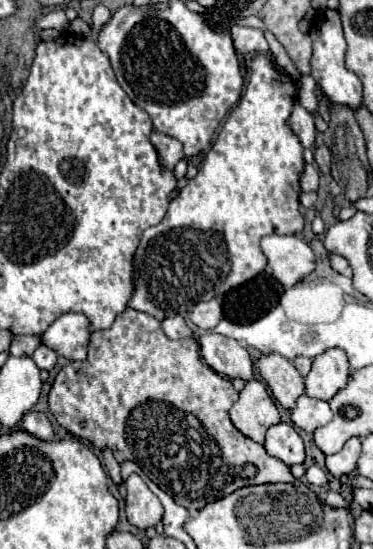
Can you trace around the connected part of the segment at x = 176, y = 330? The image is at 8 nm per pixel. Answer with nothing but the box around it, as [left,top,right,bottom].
[163,316,191,340]

